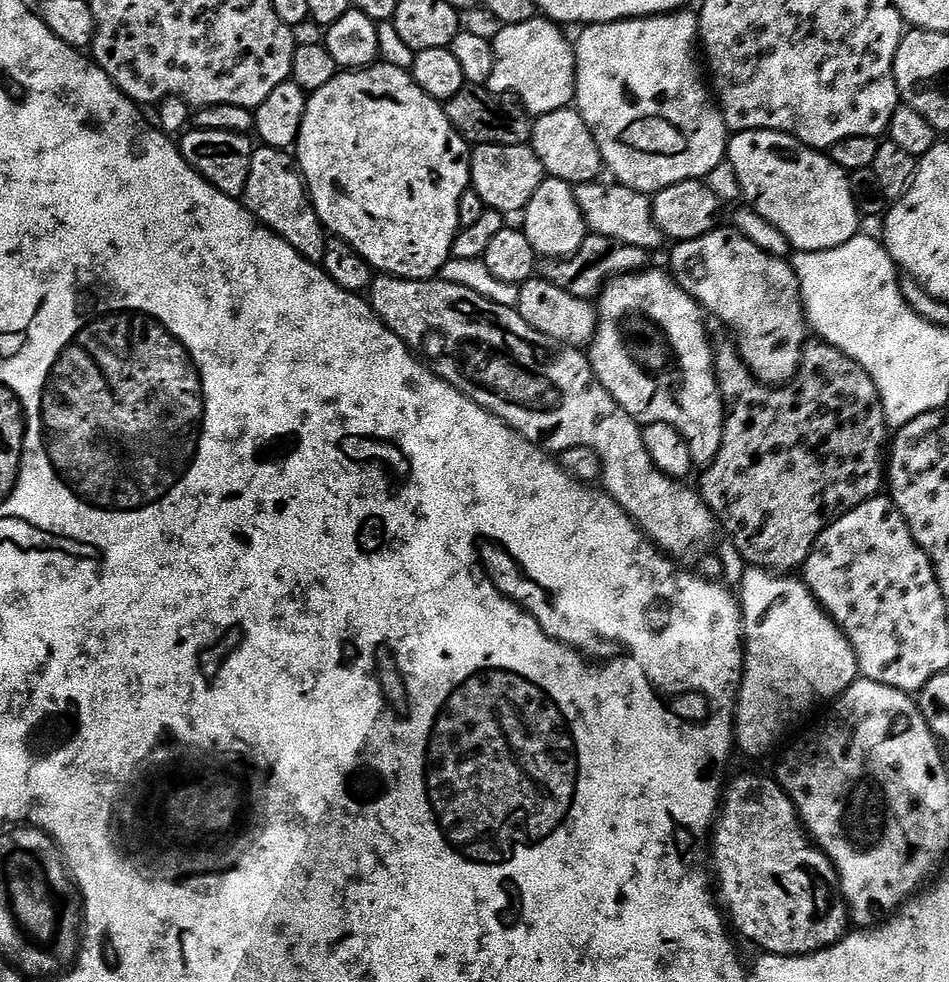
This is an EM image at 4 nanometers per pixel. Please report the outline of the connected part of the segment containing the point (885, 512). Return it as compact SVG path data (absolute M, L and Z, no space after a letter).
M881 494L862 502L845 516L828 525L814 543L802 565L802 583L811 592L878 592L878 578L894 578L894 546L912 546L912 536L902 514L887 495Z

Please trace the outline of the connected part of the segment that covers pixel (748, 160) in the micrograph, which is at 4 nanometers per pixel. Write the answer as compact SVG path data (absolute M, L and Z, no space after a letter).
M737 132L729 139L726 164L736 175L736 184L747 207L766 218L766 222L783 234L796 252L821 252L850 242L850 238L861 231L862 219L850 190L849 173L843 172L828 156L831 155L807 148L801 140L795 140L784 132Z

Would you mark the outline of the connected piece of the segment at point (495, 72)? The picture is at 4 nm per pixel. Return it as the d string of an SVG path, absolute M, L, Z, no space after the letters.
M533 18L521 24L505 24L499 31L496 41L493 39L490 44L493 58L487 91L513 92L520 99L521 106L529 112L527 115L532 118L569 107L576 95L576 58L570 40L560 33L563 32L561 25L547 18Z

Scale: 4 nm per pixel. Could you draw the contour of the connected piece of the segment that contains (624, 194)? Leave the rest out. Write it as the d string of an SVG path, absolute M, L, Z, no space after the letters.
M593 182L577 184L574 188L576 202L584 223L595 235L605 241L614 240L617 245L628 245L654 250L660 243L665 243L665 236L660 233L652 218L652 201L643 192L635 192L625 184L615 182Z

